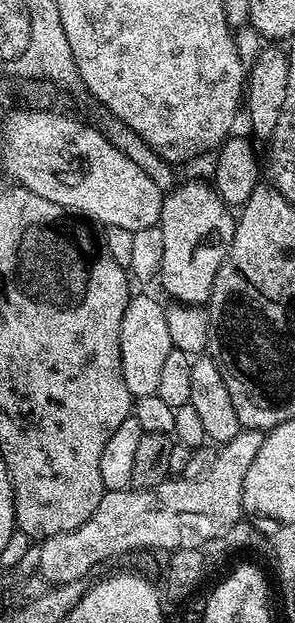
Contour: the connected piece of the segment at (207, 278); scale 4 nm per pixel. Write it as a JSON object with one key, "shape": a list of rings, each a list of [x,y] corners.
{"shape":[[[187,181],[163,197],[158,224],[165,235],[161,282],[176,302],[199,307],[210,298],[217,271],[233,243],[236,218],[231,213],[214,188],[199,181]]]}

